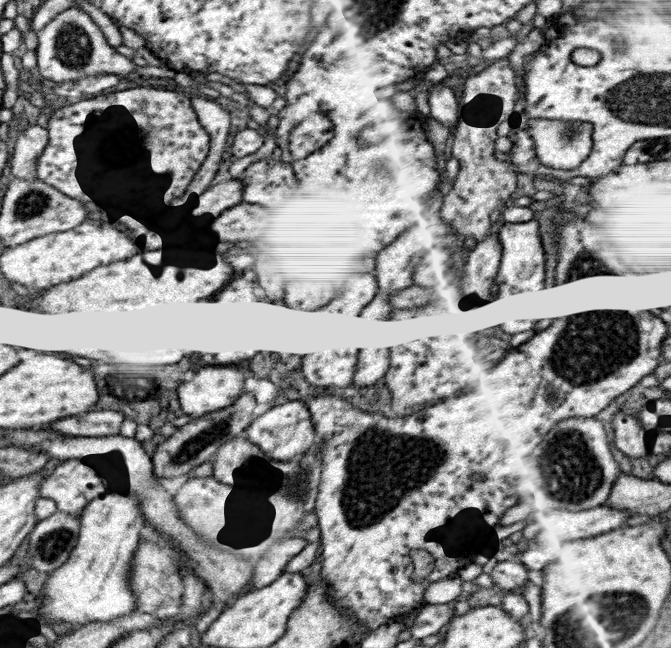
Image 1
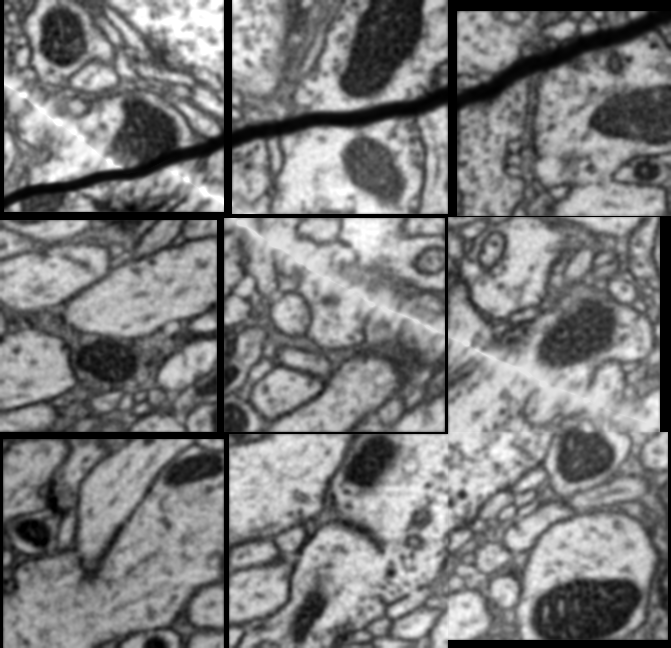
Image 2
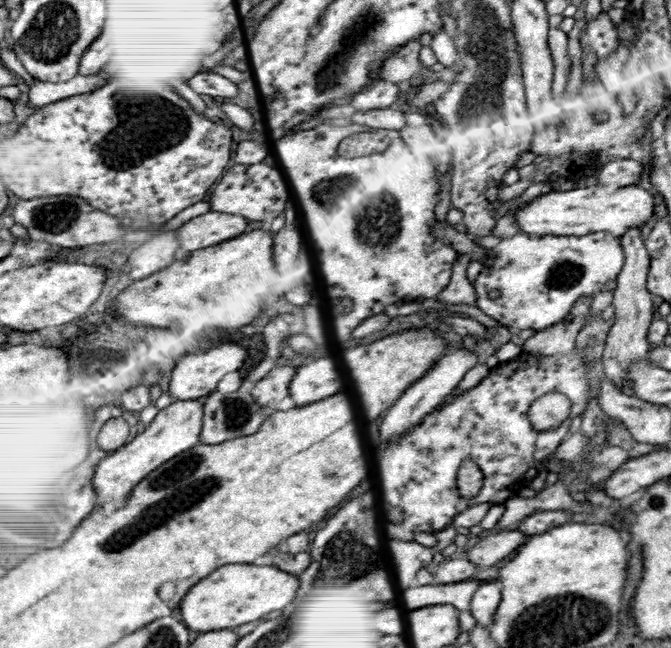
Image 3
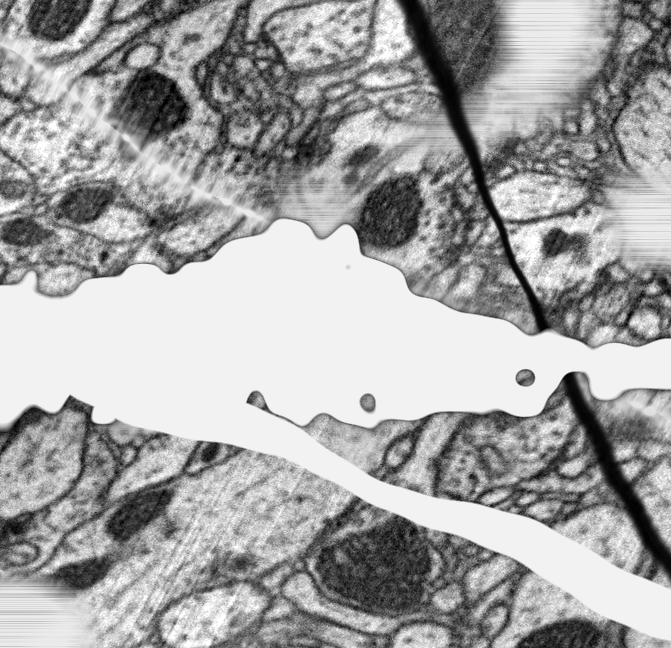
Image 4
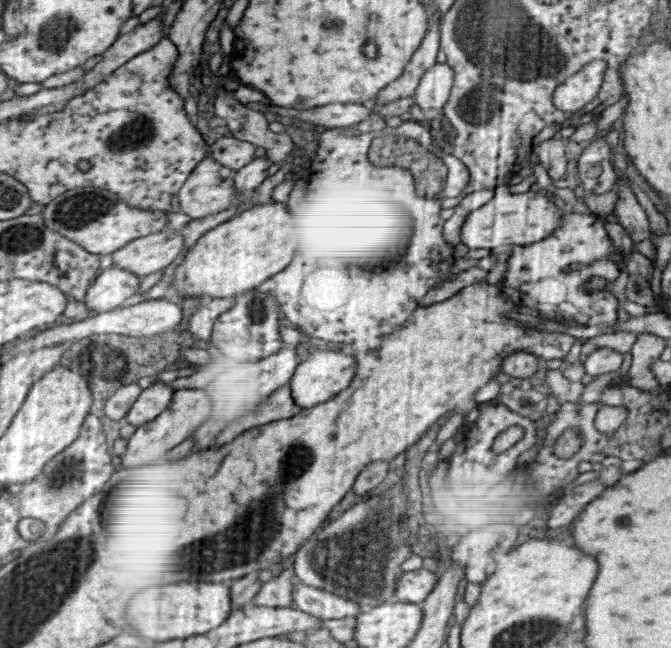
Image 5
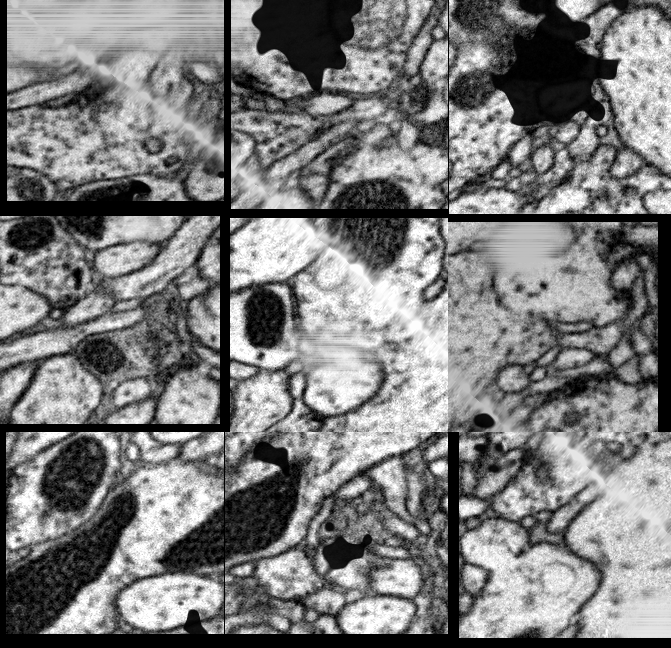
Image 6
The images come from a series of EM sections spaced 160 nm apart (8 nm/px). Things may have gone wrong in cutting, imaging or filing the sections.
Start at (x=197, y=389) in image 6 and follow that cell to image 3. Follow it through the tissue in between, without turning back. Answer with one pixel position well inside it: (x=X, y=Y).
(x=177, y=429)

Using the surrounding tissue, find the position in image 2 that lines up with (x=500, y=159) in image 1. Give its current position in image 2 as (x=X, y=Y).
(x=502, y=172)

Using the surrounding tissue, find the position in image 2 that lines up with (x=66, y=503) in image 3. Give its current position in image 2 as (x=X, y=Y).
(x=56, y=511)

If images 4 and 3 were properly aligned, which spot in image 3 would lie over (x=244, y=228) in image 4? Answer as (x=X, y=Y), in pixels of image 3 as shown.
(x=233, y=235)

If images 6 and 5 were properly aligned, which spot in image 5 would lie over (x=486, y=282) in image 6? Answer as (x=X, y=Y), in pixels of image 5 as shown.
(x=507, y=282)

